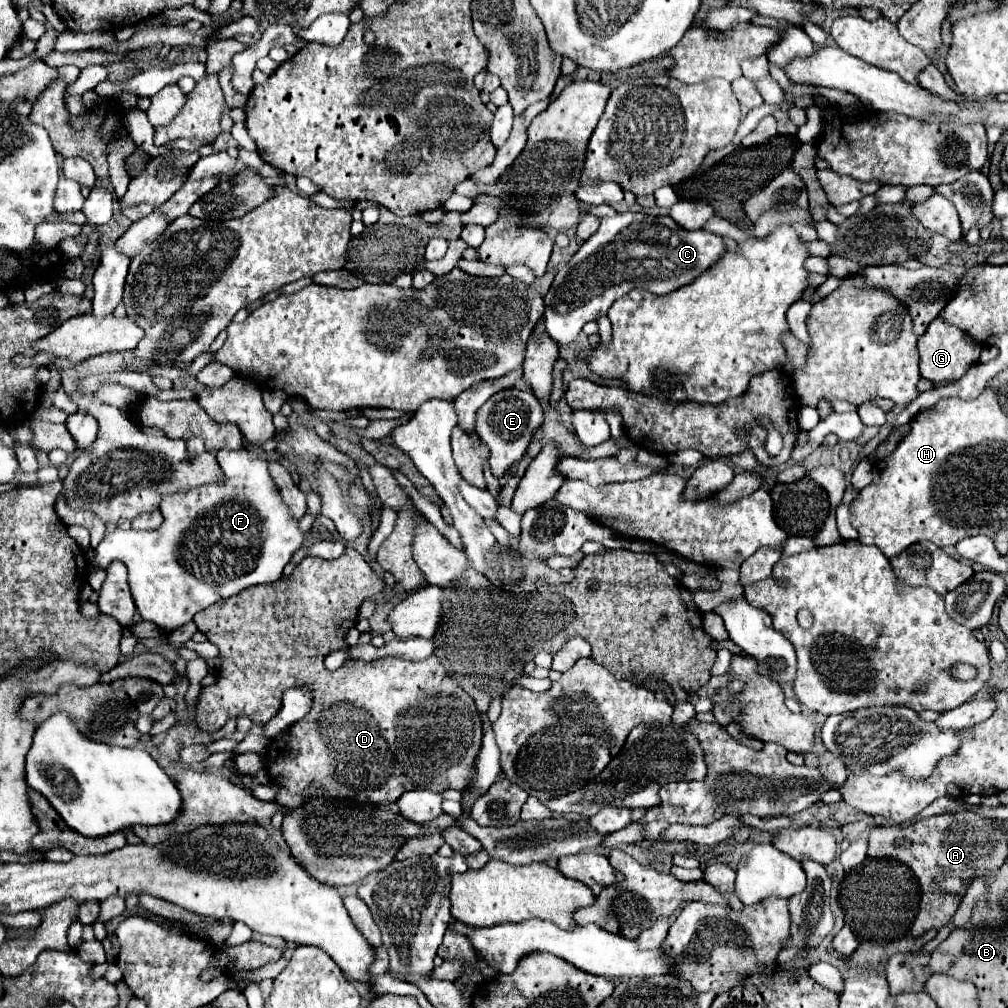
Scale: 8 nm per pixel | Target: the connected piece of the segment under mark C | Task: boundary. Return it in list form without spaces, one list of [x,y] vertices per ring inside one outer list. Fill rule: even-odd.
[[[623,211],[615,217],[601,219],[595,235],[591,235],[571,261],[555,275],[545,295],[545,327],[549,337],[559,345],[577,339],[587,321],[607,315],[609,307],[631,289],[645,289],[655,295],[671,293],[693,283],[701,273],[713,267],[727,245],[721,235],[711,231],[685,231],[671,217],[655,217],[645,213]]]

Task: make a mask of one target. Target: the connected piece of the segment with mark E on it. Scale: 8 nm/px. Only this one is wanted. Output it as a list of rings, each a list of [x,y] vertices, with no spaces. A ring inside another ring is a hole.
[[[505,389],[505,391],[499,391],[497,395],[491,395],[481,405],[481,409],[477,411],[477,417],[475,417],[475,433],[481,437],[481,441],[487,443],[487,447],[491,451],[489,463],[491,463],[491,471],[497,479],[501,479],[513,463],[521,461],[523,453],[527,451],[527,447],[531,443],[535,429],[541,423],[543,423],[541,403],[529,391]]]

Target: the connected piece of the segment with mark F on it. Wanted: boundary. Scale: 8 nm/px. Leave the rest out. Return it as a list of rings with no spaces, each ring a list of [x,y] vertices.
[[[221,449],[217,453],[217,461],[225,473],[225,481],[163,497],[161,513],[165,521],[159,529],[135,531],[117,527],[107,533],[95,549],[93,561],[101,569],[107,569],[109,563],[117,559],[127,565],[131,577],[131,593],[141,617],[167,633],[189,623],[201,609],[207,609],[209,605],[227,599],[245,587],[277,581],[283,573],[283,567],[291,561],[291,555],[303,545],[305,539],[305,533],[299,529],[299,521],[293,519],[281,499],[277,485],[267,471],[265,459],[247,449]]]

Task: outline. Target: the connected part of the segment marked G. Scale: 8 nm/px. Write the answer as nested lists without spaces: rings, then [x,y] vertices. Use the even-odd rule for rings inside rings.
[[[941,319],[931,321],[929,329],[919,337],[917,347],[919,347],[919,371],[921,371],[921,377],[929,379],[933,383],[947,383],[951,379],[953,381],[961,379],[967,373],[967,369],[977,363],[979,353],[981,353],[981,345],[973,337],[969,337],[967,333],[963,333],[955,325],[943,323]]]

